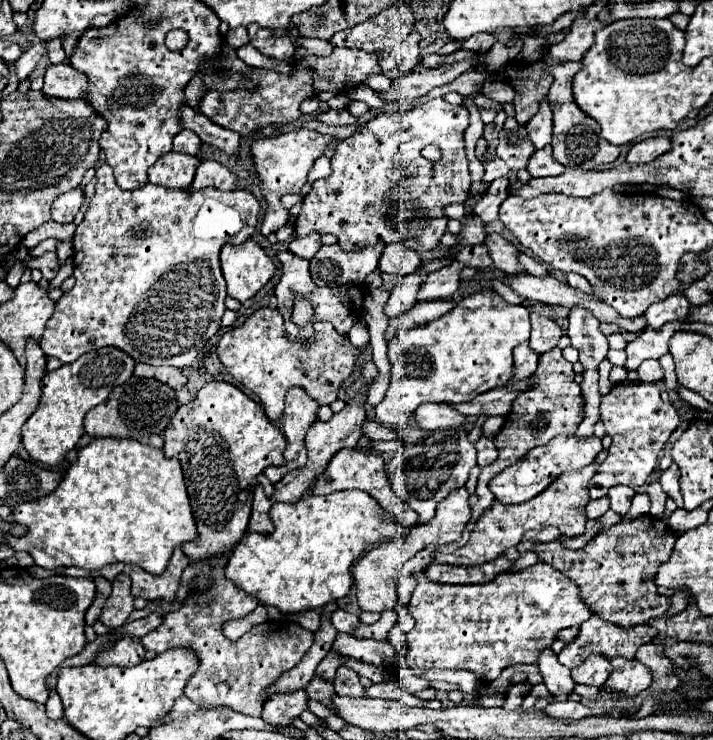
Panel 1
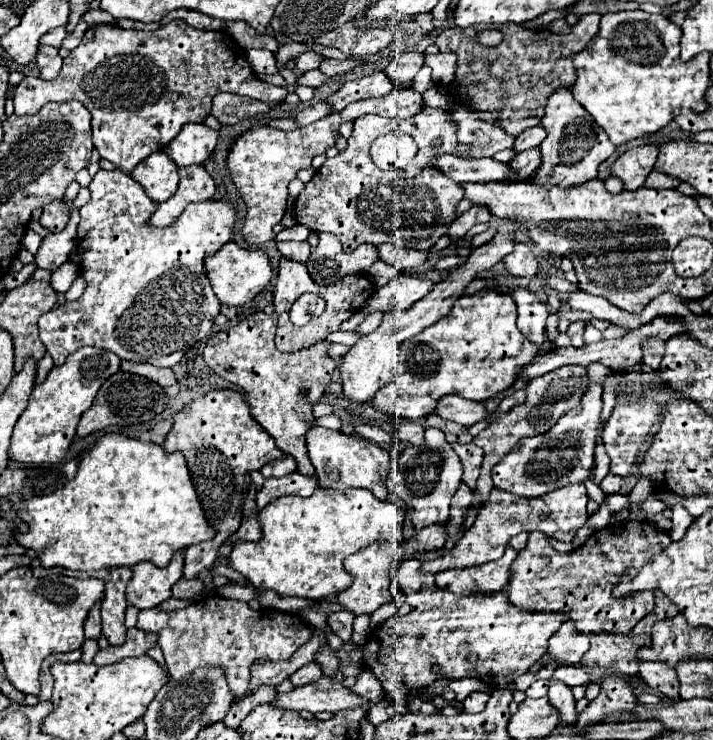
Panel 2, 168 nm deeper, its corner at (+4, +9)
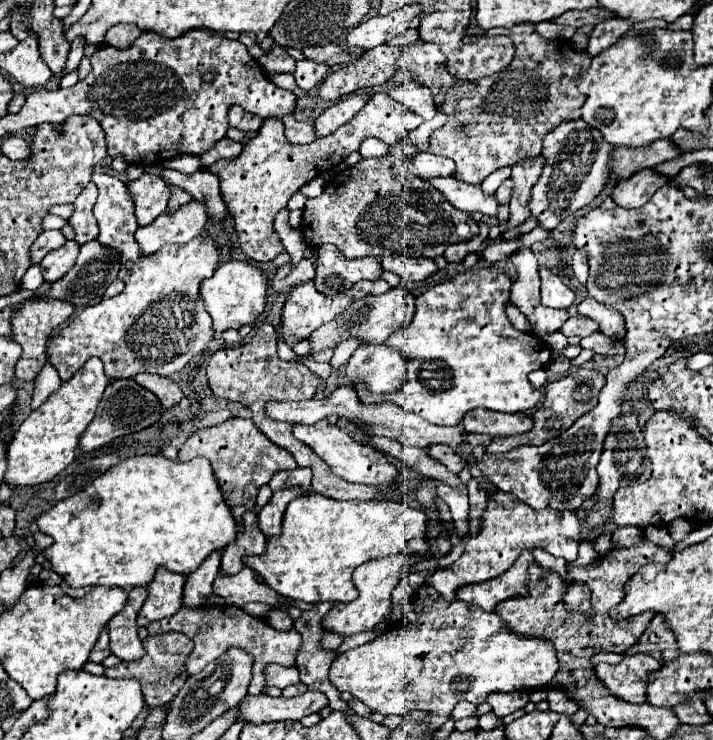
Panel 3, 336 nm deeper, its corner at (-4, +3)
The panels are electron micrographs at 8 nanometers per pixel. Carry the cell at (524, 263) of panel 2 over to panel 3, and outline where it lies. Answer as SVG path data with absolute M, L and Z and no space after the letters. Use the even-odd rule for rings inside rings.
M539 267L539 279L541 279L541 301L547 307L565 309L575 301L575 293L567 285L563 285L563 281L547 267Z

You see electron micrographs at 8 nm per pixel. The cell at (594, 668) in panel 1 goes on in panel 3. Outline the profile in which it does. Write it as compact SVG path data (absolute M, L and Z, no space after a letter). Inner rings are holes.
M551 687L551 689L549 689L547 701L549 701L549 707L551 707L553 711L557 711L557 713L571 713L571 715L573 715L573 713L579 709L577 701L569 699L567 693L565 693L563 689L559 689L559 687L555 687L555 689Z

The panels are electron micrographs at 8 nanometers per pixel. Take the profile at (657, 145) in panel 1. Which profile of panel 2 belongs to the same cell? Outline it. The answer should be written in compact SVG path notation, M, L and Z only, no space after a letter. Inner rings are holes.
M641 145L625 151L611 167L611 173L623 181L625 191L643 187L645 179L653 171L659 149L655 145Z

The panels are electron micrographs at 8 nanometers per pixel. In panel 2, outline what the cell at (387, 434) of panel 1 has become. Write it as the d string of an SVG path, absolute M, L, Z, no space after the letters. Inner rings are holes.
M399 421L399 439L411 445L423 445L423 427L415 421Z

